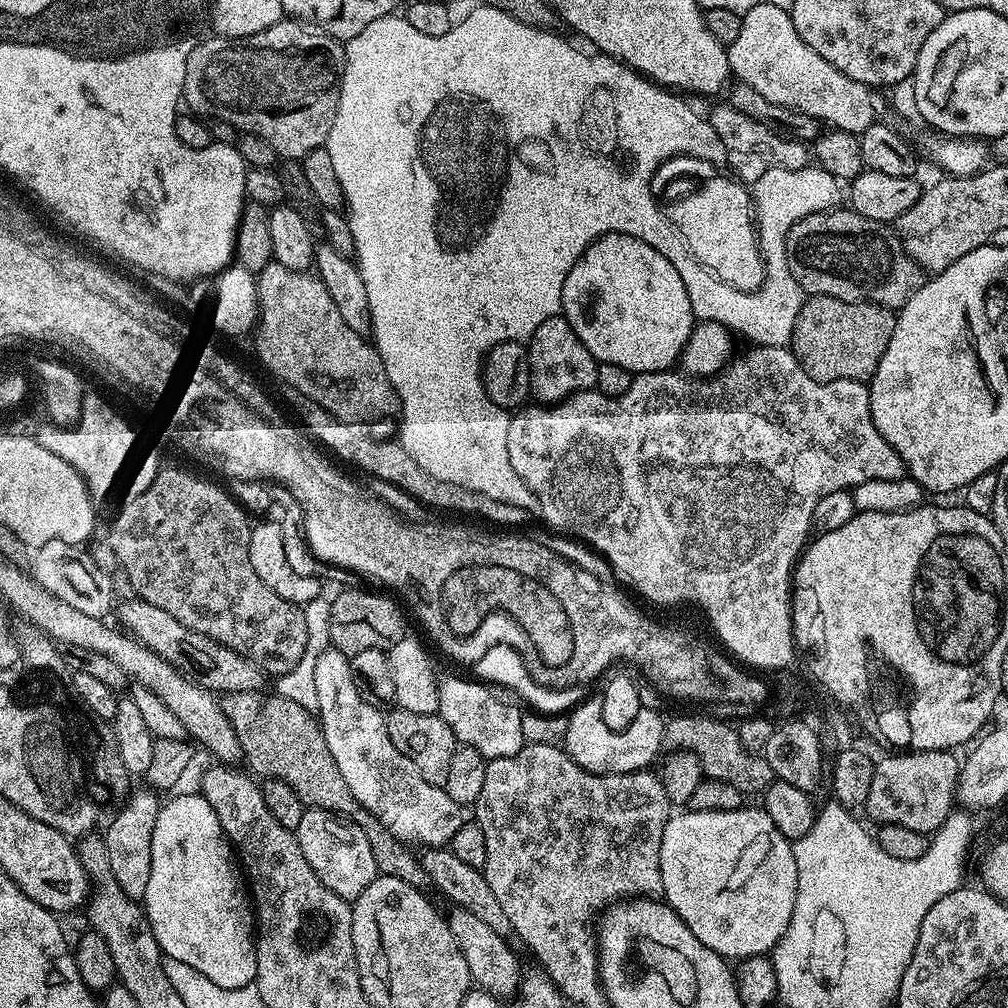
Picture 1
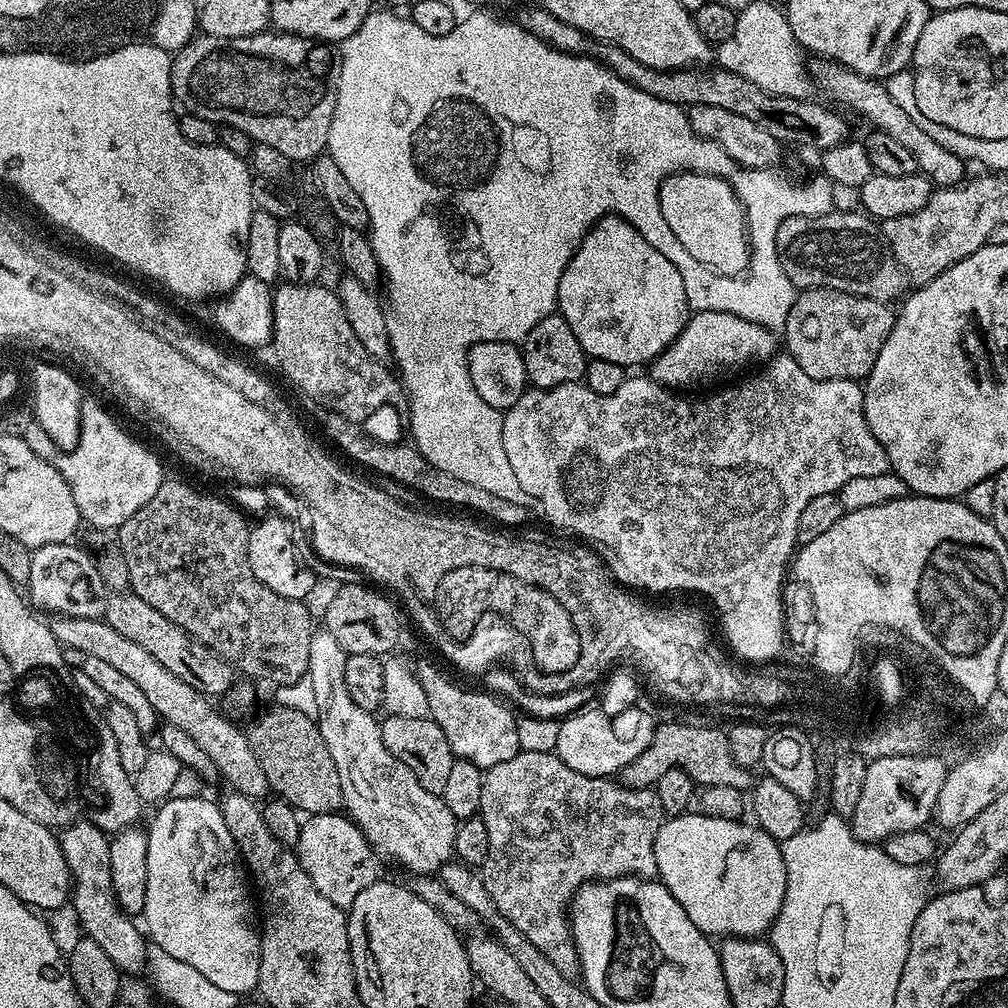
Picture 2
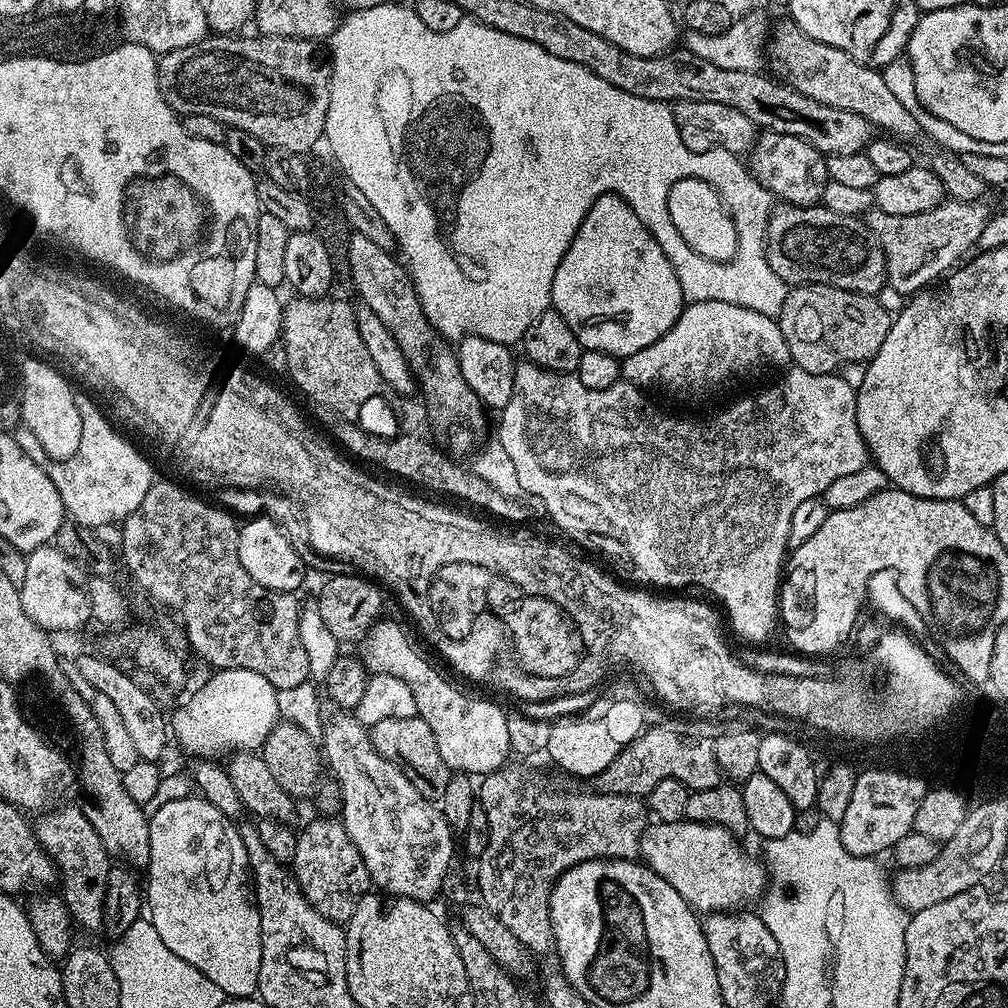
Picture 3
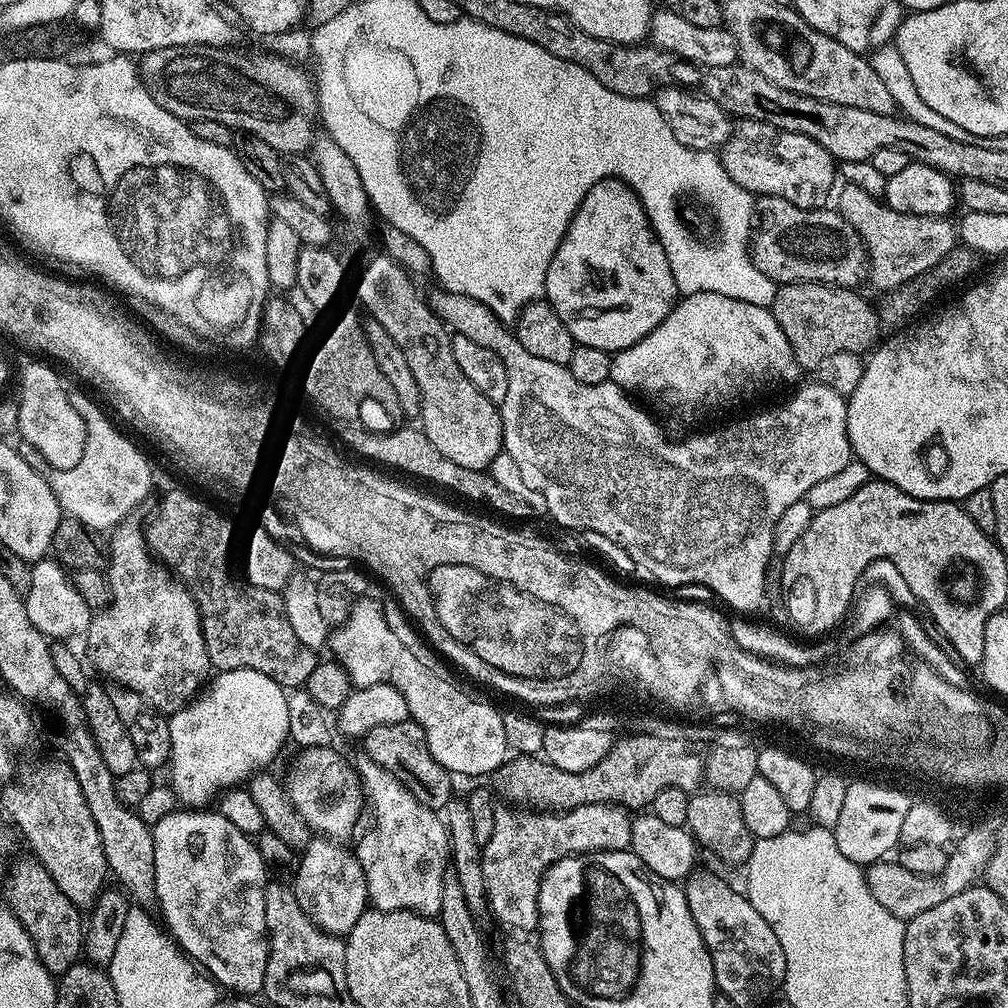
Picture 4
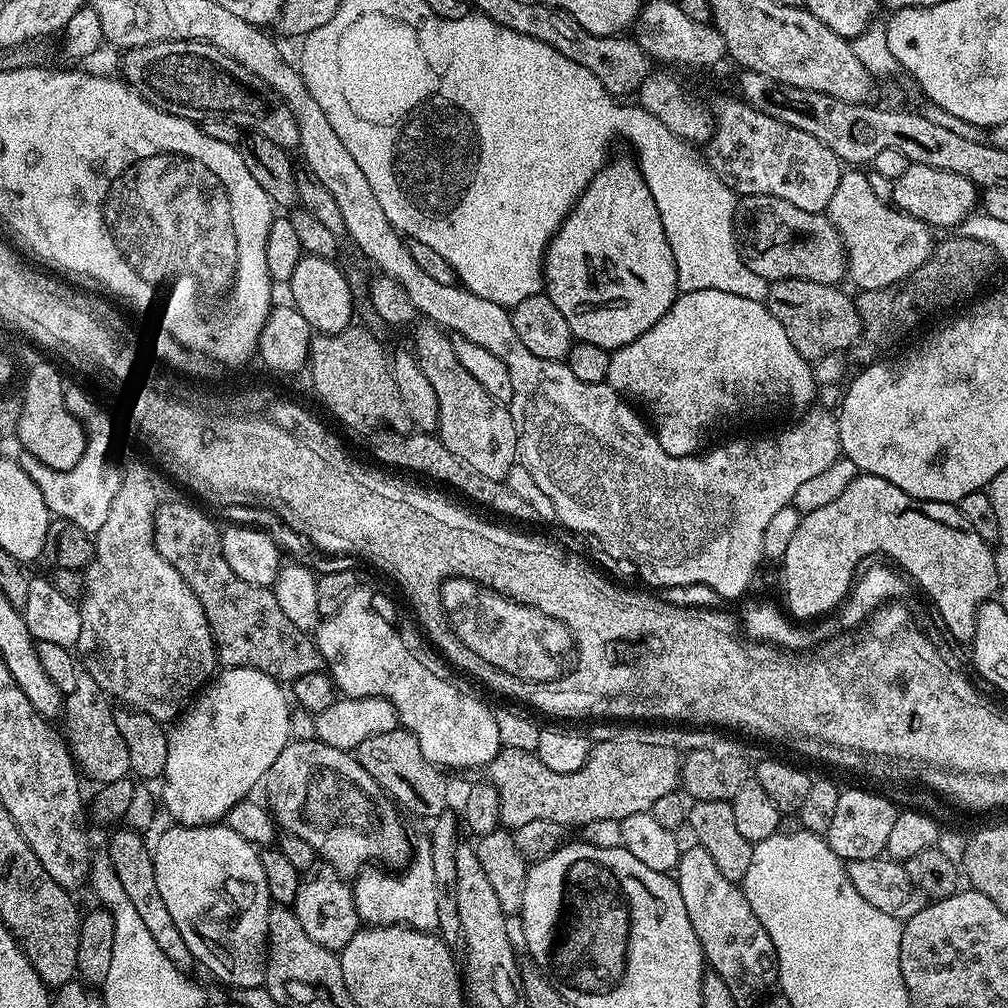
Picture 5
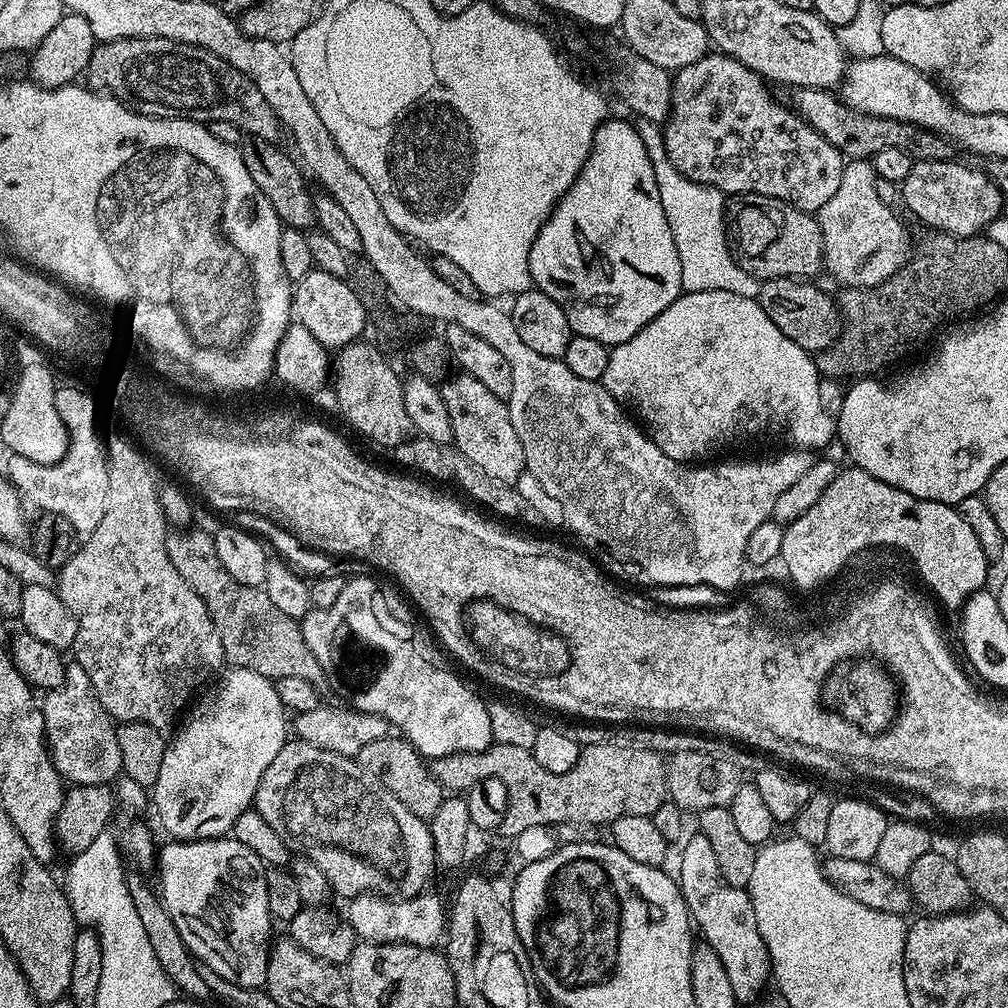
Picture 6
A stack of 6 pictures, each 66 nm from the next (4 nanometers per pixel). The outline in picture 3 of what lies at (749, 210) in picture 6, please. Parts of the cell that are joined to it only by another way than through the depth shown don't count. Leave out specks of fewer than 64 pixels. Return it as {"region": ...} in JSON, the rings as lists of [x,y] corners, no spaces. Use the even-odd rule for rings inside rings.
{"region":[[[781,203],[773,207],[768,220],[766,250],[770,270],[788,285],[825,284],[842,290],[876,296],[886,288],[888,271],[882,246],[863,219],[855,220],[844,212],[825,206],[797,208]]]}

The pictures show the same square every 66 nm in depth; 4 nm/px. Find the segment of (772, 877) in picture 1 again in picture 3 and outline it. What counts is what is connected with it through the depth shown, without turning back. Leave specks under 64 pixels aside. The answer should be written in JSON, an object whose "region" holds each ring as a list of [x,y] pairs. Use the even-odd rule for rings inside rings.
{"region":[[[679,820],[662,824],[649,823],[640,839],[643,863],[670,882],[693,910],[700,914],[715,914],[743,909],[751,900],[759,901],[768,887],[765,865],[744,852],[741,841],[724,828],[713,824],[695,824]]]}

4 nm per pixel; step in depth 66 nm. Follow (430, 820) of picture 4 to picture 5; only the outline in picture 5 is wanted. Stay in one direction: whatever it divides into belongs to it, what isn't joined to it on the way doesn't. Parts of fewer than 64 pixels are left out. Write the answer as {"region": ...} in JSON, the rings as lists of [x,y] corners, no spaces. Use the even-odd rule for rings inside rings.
{"region":[[[420,838],[420,841],[415,841],[414,851],[399,874],[393,874],[380,866],[365,867],[355,877],[352,897],[365,925],[398,924],[406,928],[415,928],[418,932],[432,932],[438,929],[438,886],[434,886],[434,858],[430,858],[427,839]]]}

